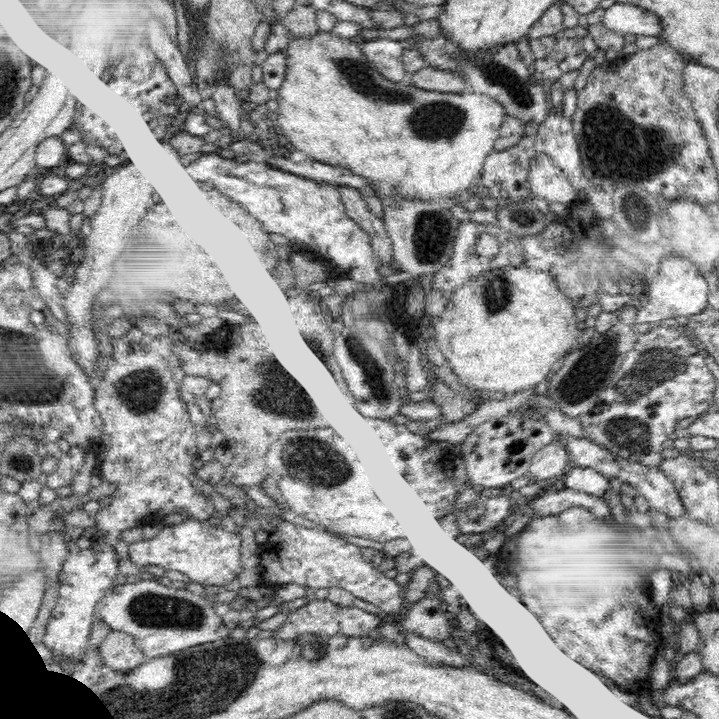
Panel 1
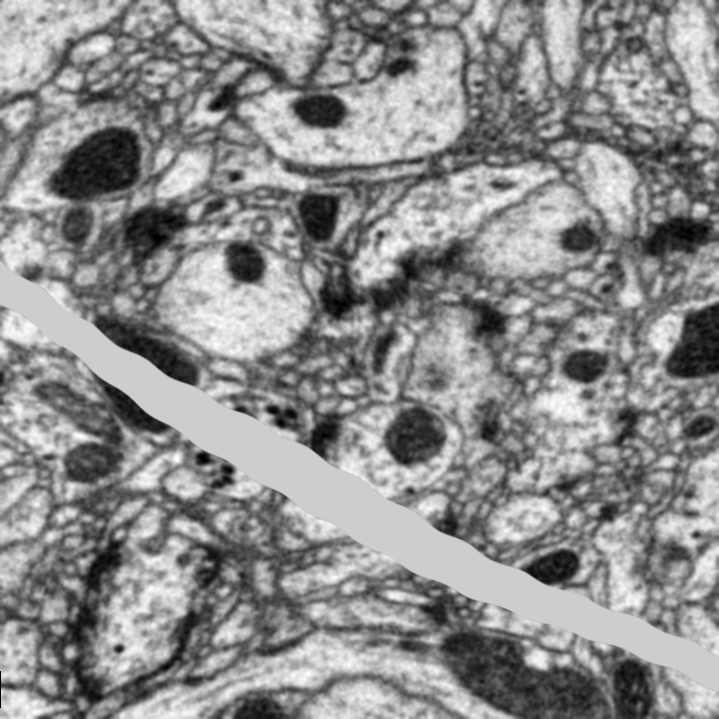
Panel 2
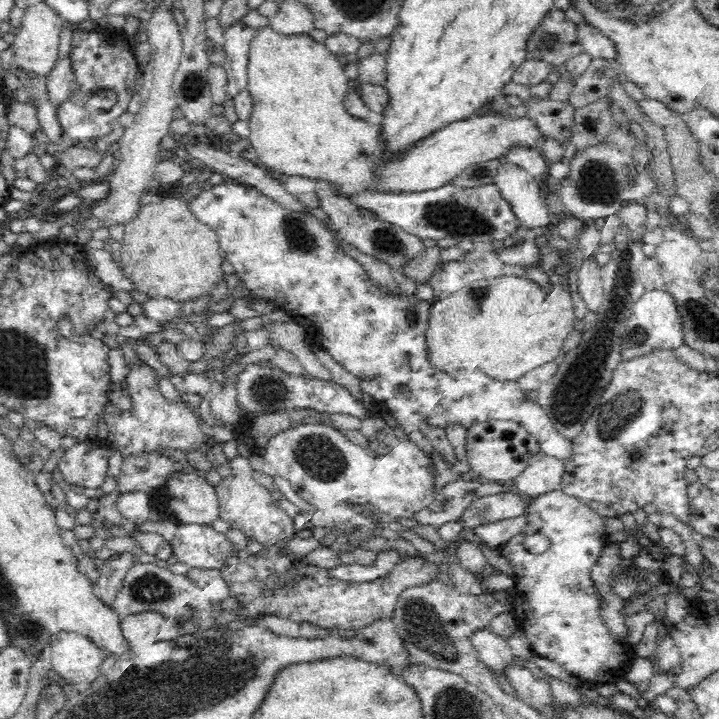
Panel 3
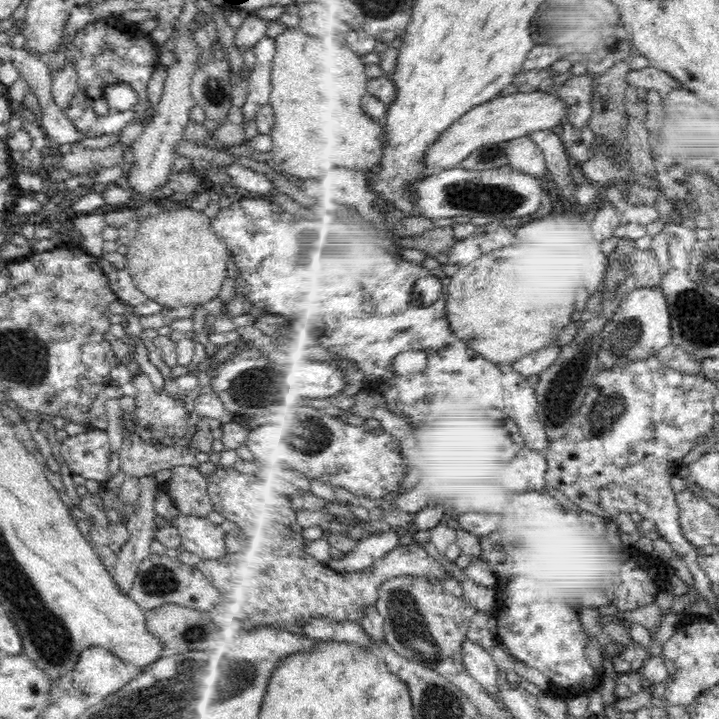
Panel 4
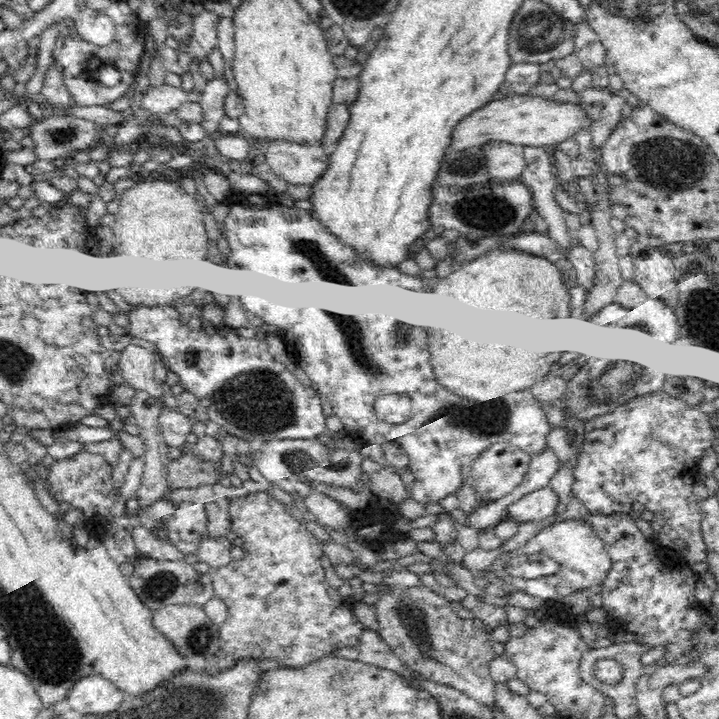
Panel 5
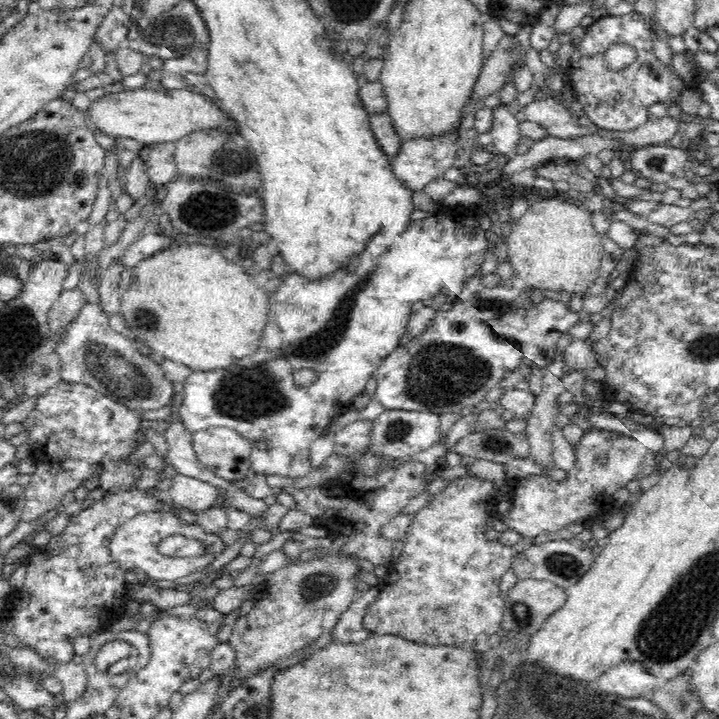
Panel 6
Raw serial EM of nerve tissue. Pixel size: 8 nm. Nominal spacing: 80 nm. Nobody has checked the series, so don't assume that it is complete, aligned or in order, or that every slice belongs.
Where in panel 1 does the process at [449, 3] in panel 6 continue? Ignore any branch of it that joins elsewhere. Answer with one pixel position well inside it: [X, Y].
[410, 143]

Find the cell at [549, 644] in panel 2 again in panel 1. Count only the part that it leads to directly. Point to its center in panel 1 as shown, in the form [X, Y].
[119, 652]

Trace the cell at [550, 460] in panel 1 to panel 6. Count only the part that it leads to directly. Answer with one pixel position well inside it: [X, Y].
[192, 495]

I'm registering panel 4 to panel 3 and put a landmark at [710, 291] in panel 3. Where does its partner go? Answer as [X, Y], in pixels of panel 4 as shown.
[706, 281]

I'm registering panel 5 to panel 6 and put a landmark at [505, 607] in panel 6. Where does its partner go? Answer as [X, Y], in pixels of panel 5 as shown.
[216, 628]

